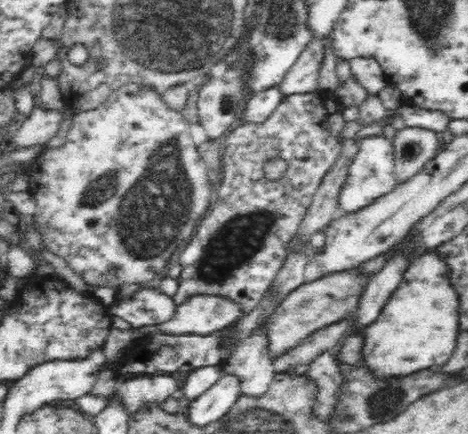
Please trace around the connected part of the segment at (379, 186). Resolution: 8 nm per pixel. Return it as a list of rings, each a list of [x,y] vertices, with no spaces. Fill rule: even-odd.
[[[367,136],[358,144],[358,151],[348,164],[348,173],[340,190],[339,208],[341,213],[355,214],[355,212],[373,204],[373,201],[391,192],[397,182],[394,171],[394,146],[385,136]]]

